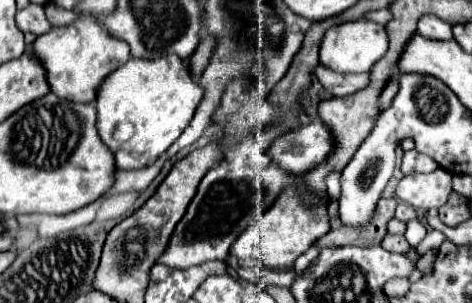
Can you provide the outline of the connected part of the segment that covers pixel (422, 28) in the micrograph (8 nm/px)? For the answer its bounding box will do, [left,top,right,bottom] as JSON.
[418,16,452,40]

